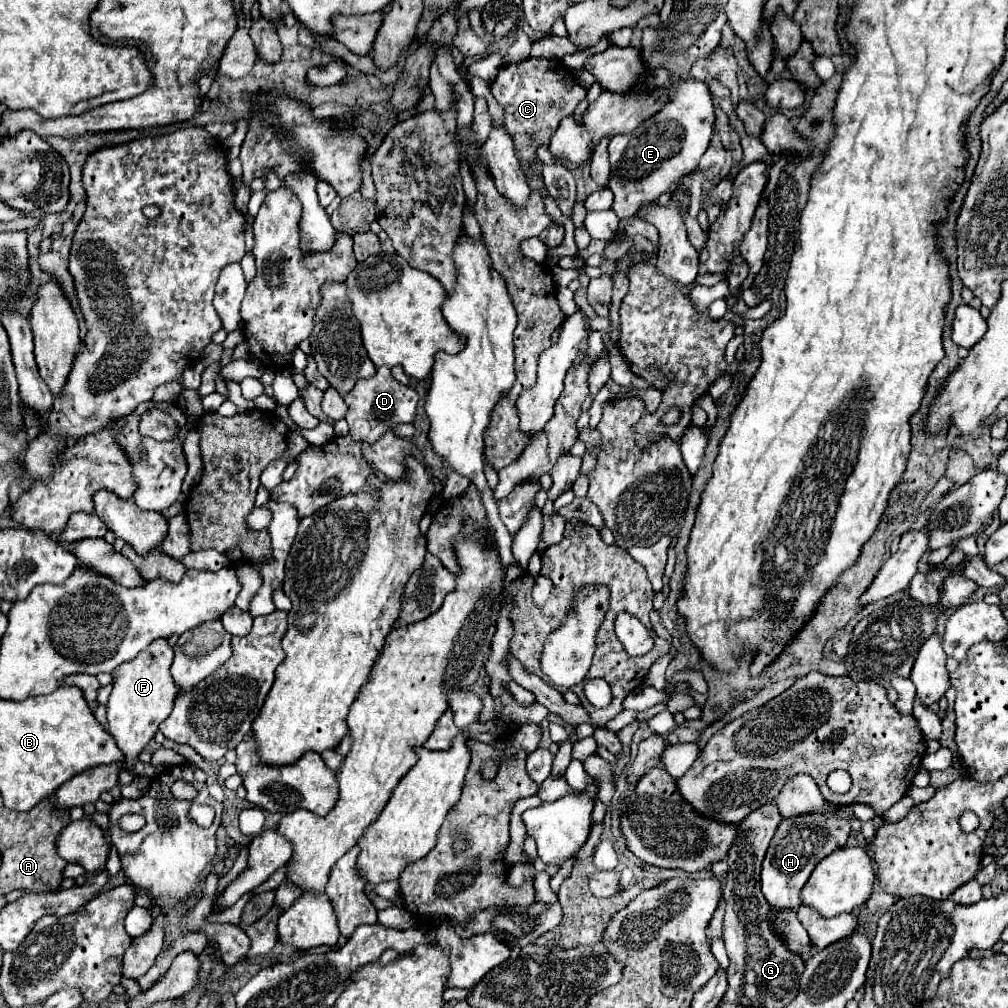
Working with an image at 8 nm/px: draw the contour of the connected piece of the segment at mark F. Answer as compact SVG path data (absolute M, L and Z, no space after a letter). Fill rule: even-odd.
M155 640L149 648L139 652L137 658L121 664L113 672L113 692L107 702L107 730L113 734L123 752L123 762L119 762L121 770L133 772L133 766L139 762L139 754L153 740L161 720L165 720L165 716L173 710L177 688L169 674L171 662L173 650L167 640Z

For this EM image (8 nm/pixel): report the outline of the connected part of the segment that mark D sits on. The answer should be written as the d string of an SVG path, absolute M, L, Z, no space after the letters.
M389 366L377 368L375 376L369 380L359 380L355 388L345 396L345 404L349 406L349 412L345 416L351 436L357 442L377 442L385 432L393 430L399 424L405 422L415 422L417 416L417 402L419 396L413 388L397 382L391 374Z

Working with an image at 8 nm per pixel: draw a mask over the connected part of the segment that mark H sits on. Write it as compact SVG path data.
M811 814L811 816L797 816L797 818L783 820L771 840L761 870L761 890L769 906L773 910L799 908L801 906L799 892L805 886L809 874L825 856L829 856L833 850L837 850L841 844L847 842L849 832L851 832L849 822L837 820L835 814L831 816Z

